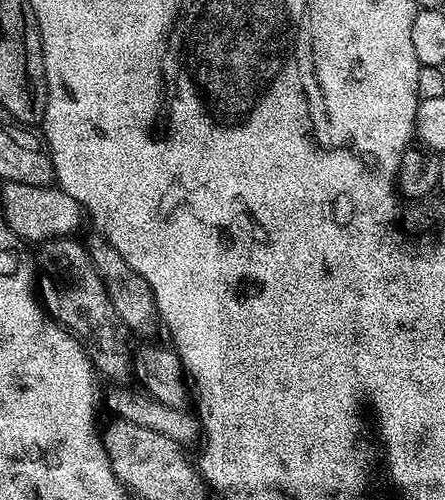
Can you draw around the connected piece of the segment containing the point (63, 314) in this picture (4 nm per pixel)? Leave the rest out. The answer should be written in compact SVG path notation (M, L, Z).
M59 237L45 240L37 251L36 291L46 314L67 328L82 344L95 372L118 375L114 377L122 377L125 371L129 372L132 347L126 344L127 328L116 313L104 289L104 281L100 281L100 273L96 273L85 246L79 240L77 243L74 237Z

